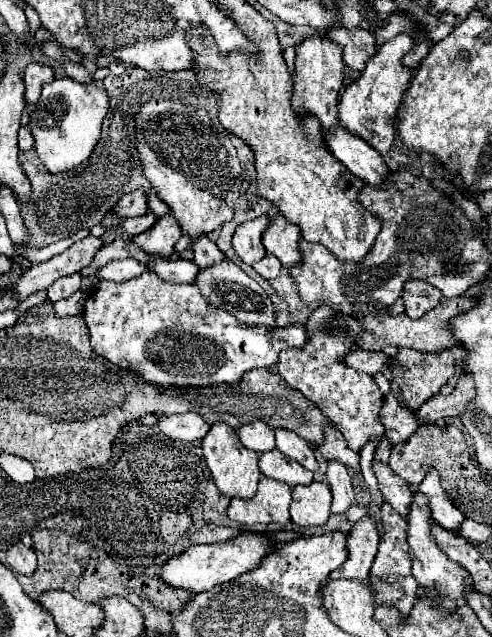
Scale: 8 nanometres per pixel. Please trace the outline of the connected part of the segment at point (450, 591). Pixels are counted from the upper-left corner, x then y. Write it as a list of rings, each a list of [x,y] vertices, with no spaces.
[[[416,491],[414,495],[414,505],[410,507],[410,515],[406,517],[408,521],[408,545],[410,545],[410,557],[412,557],[412,575],[418,581],[420,587],[426,589],[434,589],[436,595],[442,597],[450,597],[456,603],[464,603],[468,593],[476,593],[474,583],[468,575],[466,569],[462,569],[460,565],[456,565],[454,561],[450,561],[436,545],[432,533],[430,533],[430,509],[426,507],[426,499],[422,497],[422,493]]]

